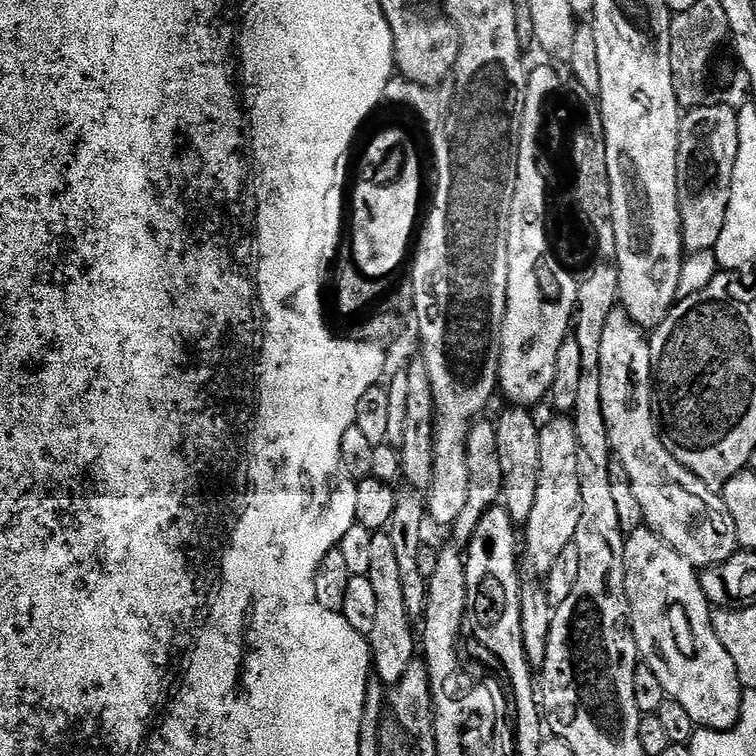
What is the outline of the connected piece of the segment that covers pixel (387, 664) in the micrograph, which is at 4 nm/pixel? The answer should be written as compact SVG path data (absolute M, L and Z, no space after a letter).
M377 531L370 542L370 570L368 575L374 585L374 595L378 602L375 612L374 630L370 630L368 647L372 649L372 667L379 683L391 686L398 683L402 674L418 656L418 636L412 633L413 617L406 610L406 597L402 594L402 577L398 567L394 542L390 542L387 531Z

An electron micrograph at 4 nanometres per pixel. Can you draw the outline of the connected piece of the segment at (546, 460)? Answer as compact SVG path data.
M553 415L553 420L543 421L538 438L540 477L534 510L530 514L523 533L528 546L528 564L537 572L537 577L547 577L550 566L558 554L566 550L576 539L578 522L582 518L582 486L578 486L578 434L574 422L567 415Z

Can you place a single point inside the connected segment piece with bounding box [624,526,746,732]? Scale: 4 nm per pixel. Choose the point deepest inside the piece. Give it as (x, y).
(671, 619)

